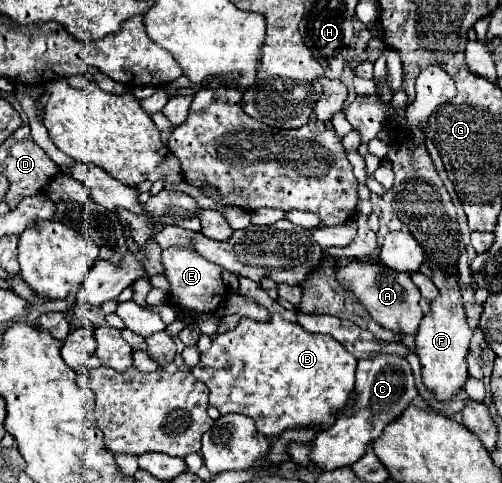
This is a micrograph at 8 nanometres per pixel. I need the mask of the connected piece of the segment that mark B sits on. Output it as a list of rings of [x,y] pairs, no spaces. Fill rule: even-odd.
[[[273,314],[271,322],[255,322],[249,318],[241,318],[235,330],[215,336],[211,348],[207,352],[201,352],[201,360],[195,368],[191,368],[191,372],[193,376],[205,382],[205,386],[209,388],[209,402],[217,406],[221,414],[245,414],[255,420],[257,432],[267,438],[273,438],[287,428],[309,424],[319,424],[321,428],[331,426],[335,420],[331,412],[345,406],[349,394],[353,392],[355,366],[355,356],[351,356],[337,340],[331,340],[331,336],[311,334],[299,324],[283,320],[281,314]]]

